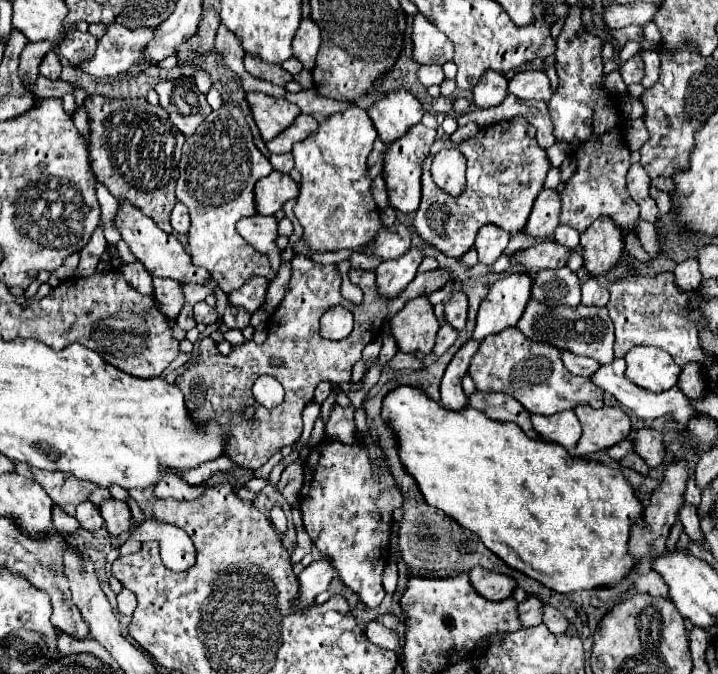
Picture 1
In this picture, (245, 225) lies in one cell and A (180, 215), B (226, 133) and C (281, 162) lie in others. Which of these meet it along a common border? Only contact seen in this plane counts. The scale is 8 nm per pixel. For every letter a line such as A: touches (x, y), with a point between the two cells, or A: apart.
A: apart
B: touches (252, 245)
C: apart

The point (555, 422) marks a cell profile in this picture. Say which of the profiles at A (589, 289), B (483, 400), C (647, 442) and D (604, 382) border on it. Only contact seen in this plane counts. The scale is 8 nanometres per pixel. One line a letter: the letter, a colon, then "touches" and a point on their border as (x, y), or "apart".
A: apart
B: touches (532, 427)
C: apart
D: apart

